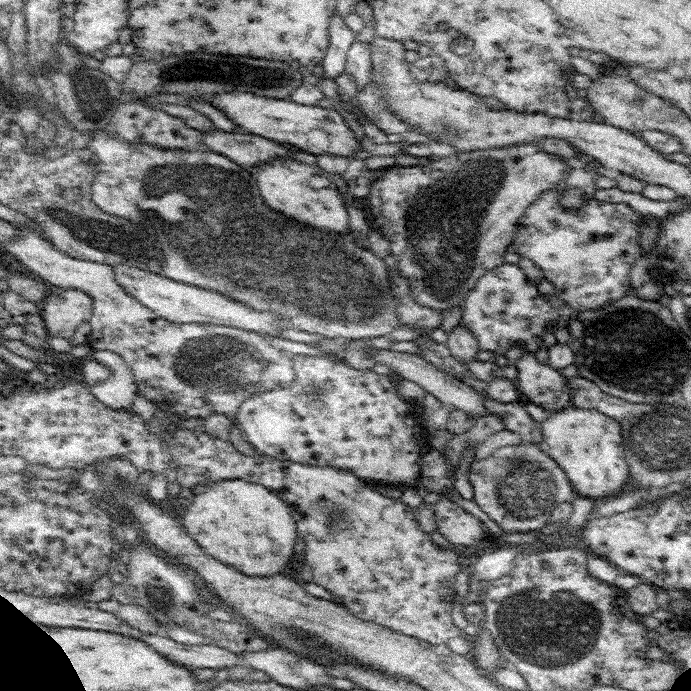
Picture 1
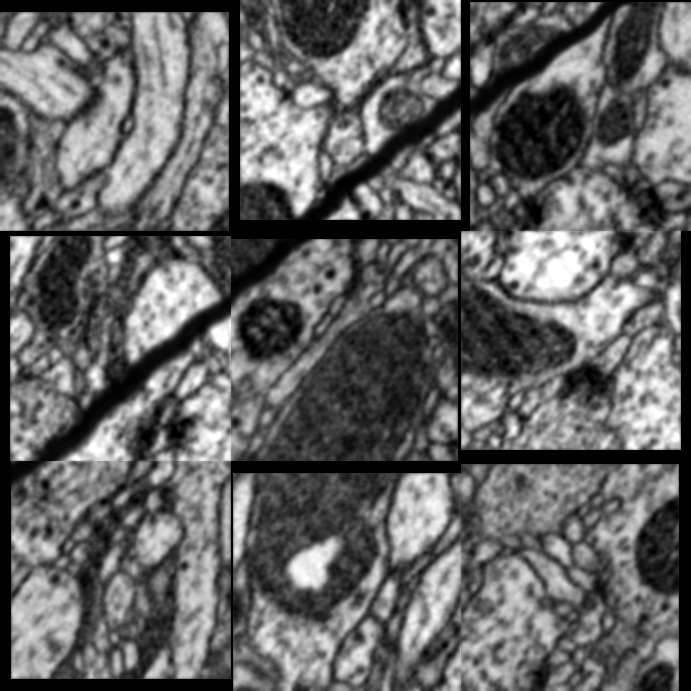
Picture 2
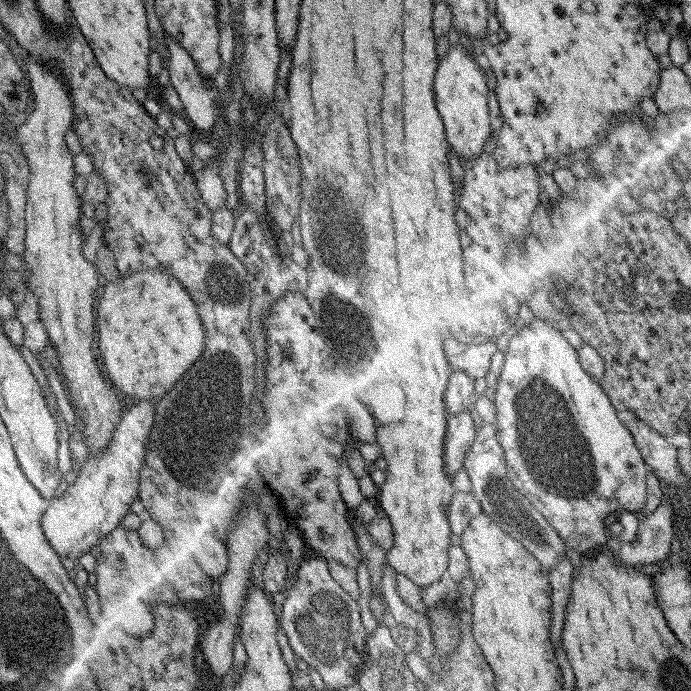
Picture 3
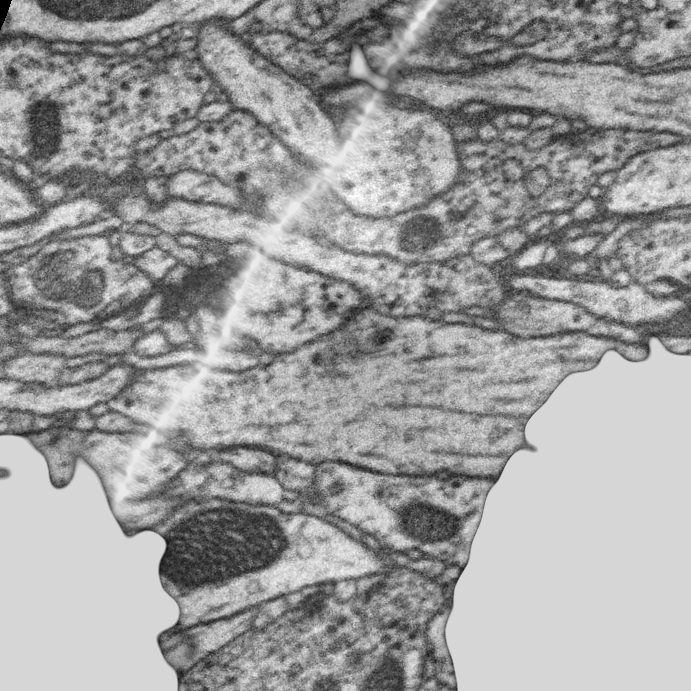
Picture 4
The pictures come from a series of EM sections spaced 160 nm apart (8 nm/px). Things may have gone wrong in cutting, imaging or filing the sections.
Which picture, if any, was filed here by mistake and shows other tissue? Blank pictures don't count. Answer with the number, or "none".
none

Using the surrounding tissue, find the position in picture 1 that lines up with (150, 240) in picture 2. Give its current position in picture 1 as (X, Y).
(277, 588)

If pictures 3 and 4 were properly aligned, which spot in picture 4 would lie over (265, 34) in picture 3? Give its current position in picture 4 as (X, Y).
(658, 319)

